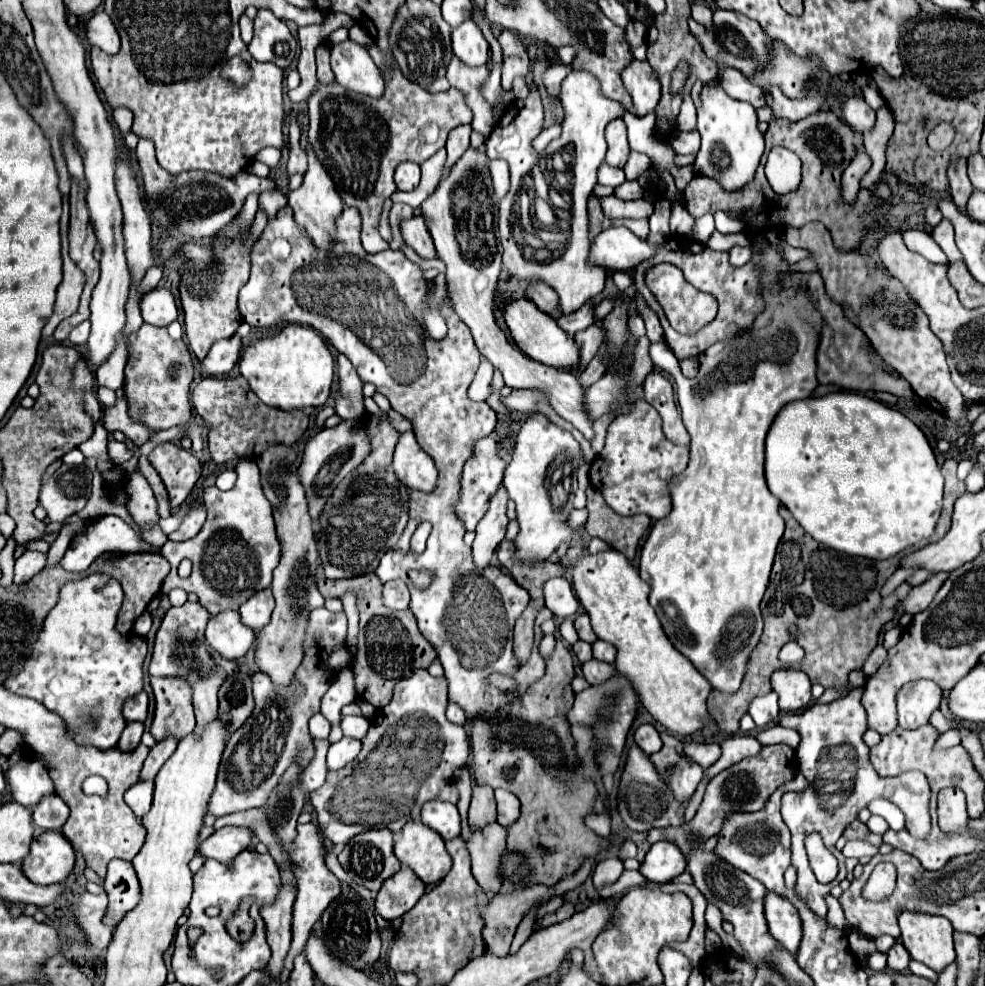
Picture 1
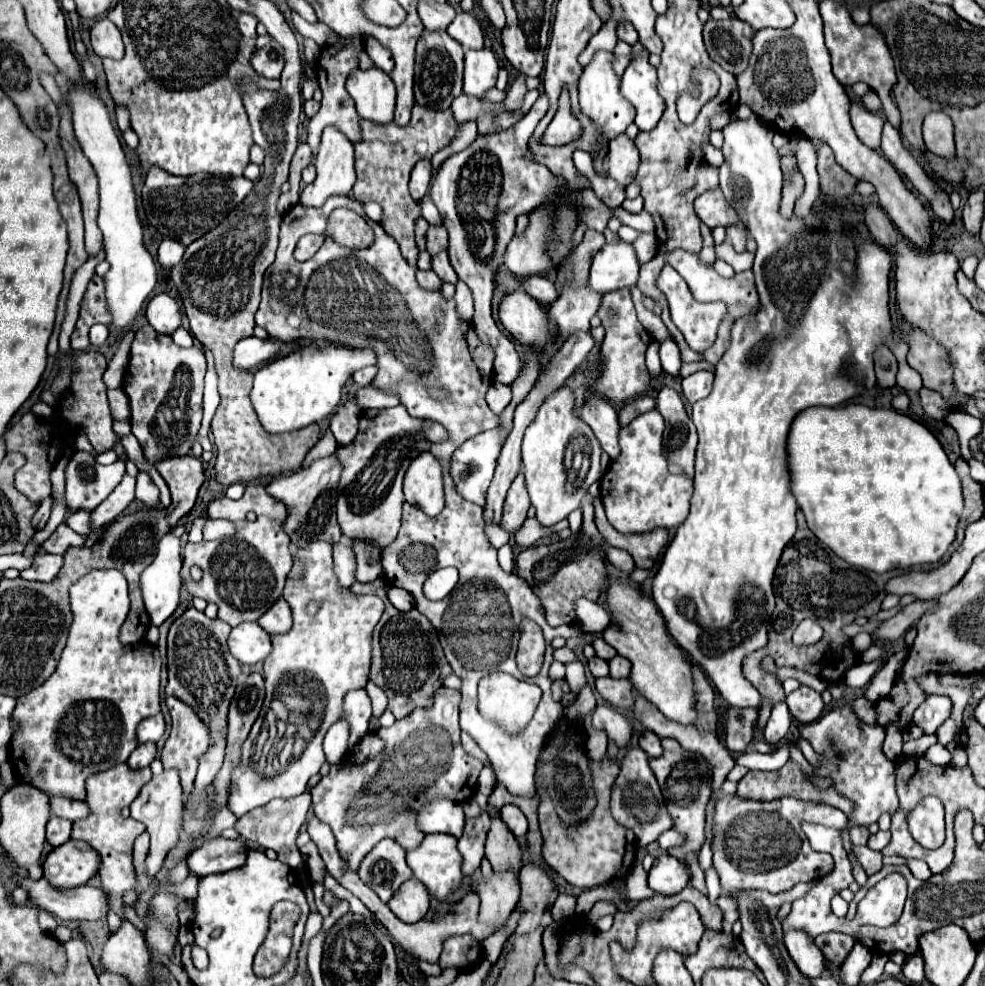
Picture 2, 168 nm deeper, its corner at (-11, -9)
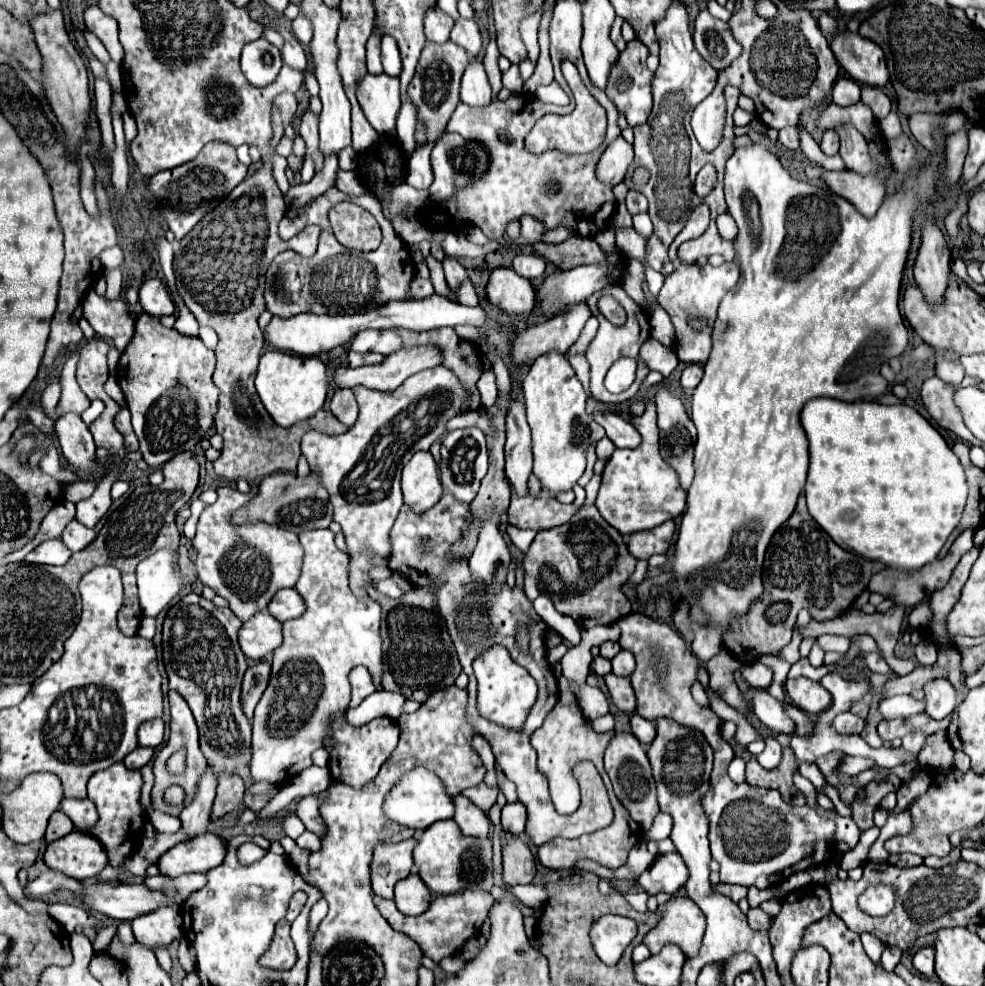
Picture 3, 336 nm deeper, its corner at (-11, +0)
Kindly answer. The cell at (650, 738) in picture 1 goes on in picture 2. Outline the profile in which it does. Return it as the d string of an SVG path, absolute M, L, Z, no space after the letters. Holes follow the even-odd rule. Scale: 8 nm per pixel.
M643 732L643 736L639 738L639 746L651 756L651 758L657 758L663 754L663 746L661 746L661 740L653 734L653 732Z

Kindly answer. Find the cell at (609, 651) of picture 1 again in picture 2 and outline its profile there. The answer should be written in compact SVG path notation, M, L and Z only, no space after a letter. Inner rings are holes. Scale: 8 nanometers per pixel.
M613 656L609 660L609 668L611 668L611 676L613 678L629 678L631 672L631 662L623 656Z

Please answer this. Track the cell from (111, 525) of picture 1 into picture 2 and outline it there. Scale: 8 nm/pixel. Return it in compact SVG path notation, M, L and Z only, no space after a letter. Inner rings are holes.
M167 534L157 546L155 560L141 574L141 590L151 624L161 626L179 604L181 590L179 538Z

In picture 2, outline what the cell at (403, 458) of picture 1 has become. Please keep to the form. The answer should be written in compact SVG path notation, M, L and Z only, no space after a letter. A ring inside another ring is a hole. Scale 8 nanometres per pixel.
M429 450L421 452L413 464L409 464L403 494L409 504L419 506L427 516L437 516L445 508L443 468Z

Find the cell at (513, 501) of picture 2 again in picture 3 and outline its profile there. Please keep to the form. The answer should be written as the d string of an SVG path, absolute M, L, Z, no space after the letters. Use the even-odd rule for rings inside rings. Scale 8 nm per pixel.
M513 399L509 403L505 431L507 431L505 475L515 487L517 495L525 495L527 479L533 467L533 455L531 455L531 431L525 421L525 403L521 399Z

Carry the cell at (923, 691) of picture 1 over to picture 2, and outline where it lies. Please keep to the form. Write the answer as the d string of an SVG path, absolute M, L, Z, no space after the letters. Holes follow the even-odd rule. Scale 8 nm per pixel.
M927 696L927 700L917 708L913 724L923 730L923 734L935 734L935 730L949 718L951 698L949 696Z

